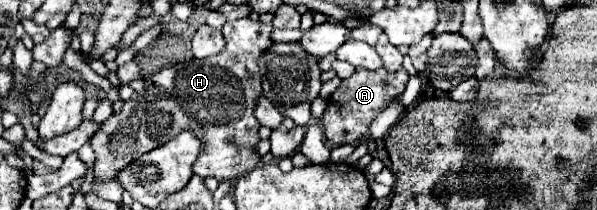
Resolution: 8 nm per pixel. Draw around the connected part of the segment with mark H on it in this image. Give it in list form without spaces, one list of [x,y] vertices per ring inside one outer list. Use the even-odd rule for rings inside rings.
[[[241,18],[241,20],[229,20],[223,26],[223,36],[227,40],[227,46],[223,52],[211,58],[203,60],[187,60],[171,68],[163,68],[157,74],[149,76],[145,80],[145,88],[141,92],[133,92],[133,96],[123,104],[119,114],[111,114],[101,128],[91,138],[91,146],[95,150],[95,164],[93,164],[93,180],[95,182],[109,182],[115,180],[115,176],[127,168],[133,160],[143,156],[145,152],[163,146],[171,138],[175,138],[179,132],[189,130],[201,140],[201,152],[195,162],[195,174],[199,176],[215,176],[221,180],[235,180],[237,176],[243,176],[245,172],[251,172],[259,166],[261,156],[255,152],[255,146],[259,144],[259,122],[255,118],[255,106],[261,98],[261,74],[257,68],[257,56],[265,52],[271,44],[271,24],[261,24],[259,20]],[[225,72],[229,76],[235,76],[239,80],[225,80]]]

